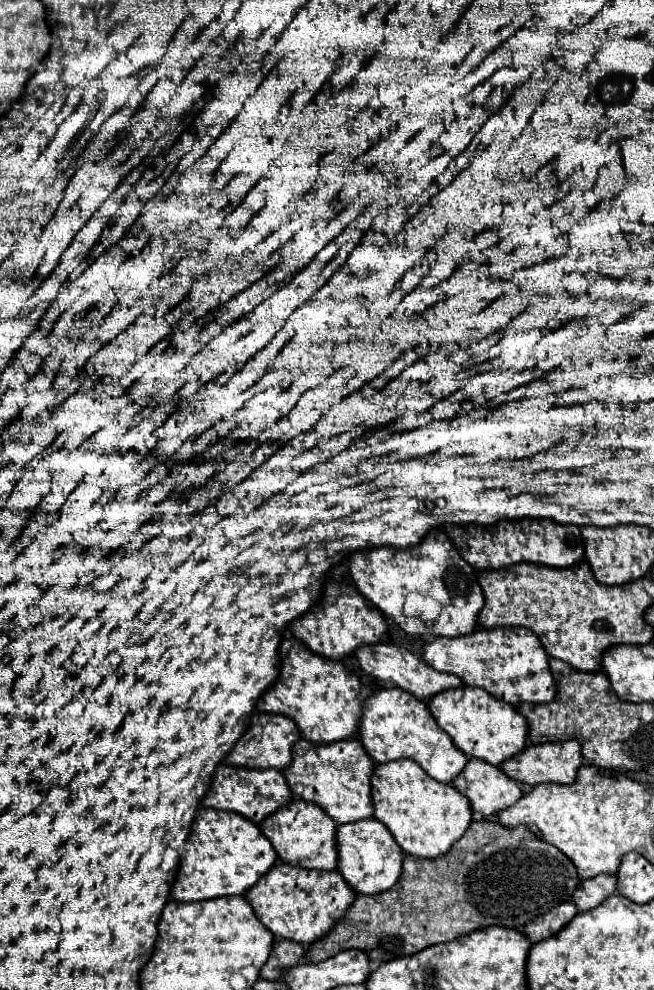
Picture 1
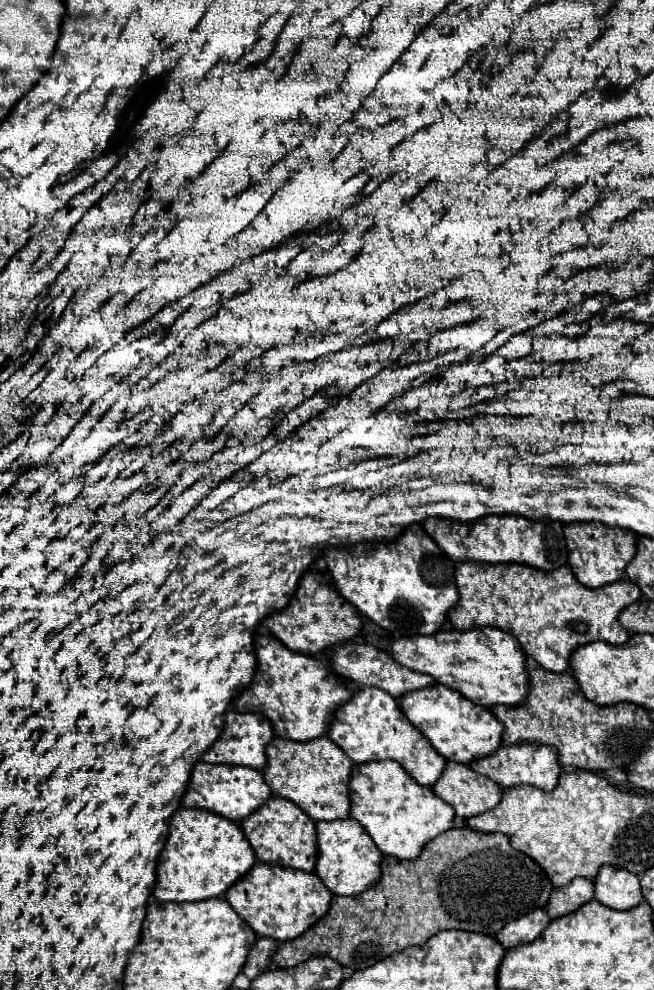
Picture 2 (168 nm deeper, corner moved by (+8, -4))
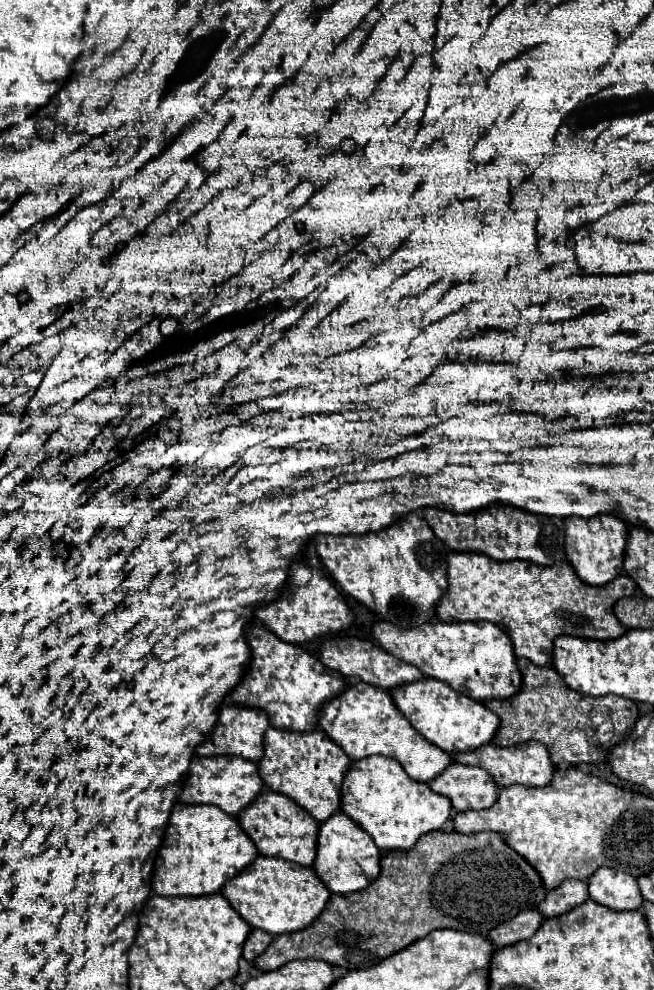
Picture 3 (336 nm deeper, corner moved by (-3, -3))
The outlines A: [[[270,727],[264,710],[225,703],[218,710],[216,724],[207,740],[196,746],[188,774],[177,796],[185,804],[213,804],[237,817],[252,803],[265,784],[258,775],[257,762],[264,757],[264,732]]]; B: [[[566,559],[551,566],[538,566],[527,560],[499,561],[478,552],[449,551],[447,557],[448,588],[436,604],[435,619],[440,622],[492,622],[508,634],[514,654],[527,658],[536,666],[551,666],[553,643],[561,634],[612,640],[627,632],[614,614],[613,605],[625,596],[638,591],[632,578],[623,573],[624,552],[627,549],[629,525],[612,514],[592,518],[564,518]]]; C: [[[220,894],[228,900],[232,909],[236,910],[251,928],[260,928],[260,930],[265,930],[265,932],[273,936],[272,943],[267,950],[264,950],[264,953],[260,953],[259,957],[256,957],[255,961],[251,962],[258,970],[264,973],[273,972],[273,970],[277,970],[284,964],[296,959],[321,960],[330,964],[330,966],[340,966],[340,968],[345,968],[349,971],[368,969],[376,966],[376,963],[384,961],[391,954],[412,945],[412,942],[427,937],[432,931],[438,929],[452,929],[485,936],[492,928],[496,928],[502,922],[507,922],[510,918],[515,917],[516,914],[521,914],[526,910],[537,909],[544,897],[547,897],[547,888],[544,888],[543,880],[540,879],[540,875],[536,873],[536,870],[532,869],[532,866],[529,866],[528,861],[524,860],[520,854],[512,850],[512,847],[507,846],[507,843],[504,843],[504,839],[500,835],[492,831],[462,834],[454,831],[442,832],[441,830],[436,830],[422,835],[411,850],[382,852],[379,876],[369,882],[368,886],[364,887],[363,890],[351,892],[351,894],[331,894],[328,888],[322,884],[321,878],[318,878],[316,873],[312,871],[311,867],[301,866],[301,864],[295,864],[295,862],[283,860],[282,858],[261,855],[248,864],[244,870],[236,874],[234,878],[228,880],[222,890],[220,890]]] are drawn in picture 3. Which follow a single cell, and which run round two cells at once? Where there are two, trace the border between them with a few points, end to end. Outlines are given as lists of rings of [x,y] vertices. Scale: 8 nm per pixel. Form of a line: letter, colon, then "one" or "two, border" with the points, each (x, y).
A: two, border (194, 753), (201, 756), (216, 756), (219, 754), (238, 756), (256, 763)
B: two, border (567, 560), (575, 573), (584, 582), (591, 585), (601, 585), (622, 573)
C: two, border (331, 894), (320, 913), (307, 926), (273, 936)

